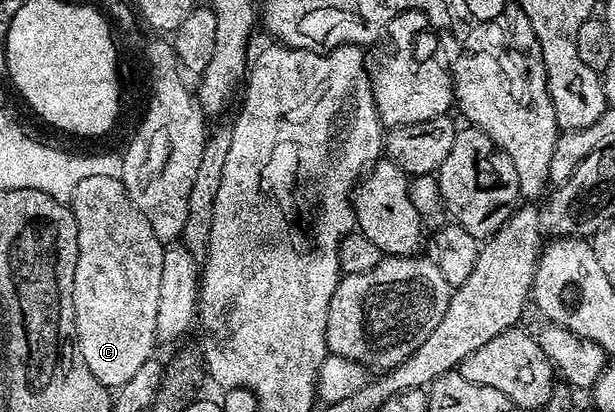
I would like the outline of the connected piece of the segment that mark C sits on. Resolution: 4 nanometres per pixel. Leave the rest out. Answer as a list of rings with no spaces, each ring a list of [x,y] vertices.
[[[90,176],[90,180],[82,180],[82,184],[74,188],[70,205],[78,226],[78,256],[72,272],[76,347],[80,349],[86,368],[94,372],[103,386],[119,388],[153,357],[152,349],[158,346],[158,283],[165,243],[154,236],[154,228],[150,228],[146,216],[138,212],[119,178]]]

